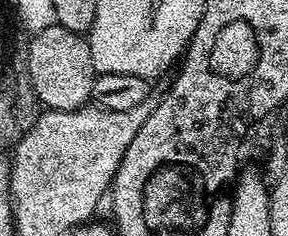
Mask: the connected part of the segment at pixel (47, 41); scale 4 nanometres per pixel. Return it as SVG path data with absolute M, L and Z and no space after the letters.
M57 23L33 34L28 42L28 74L35 89L37 104L56 111L81 109L87 104L96 76L92 63L91 42L83 34L68 31Z

